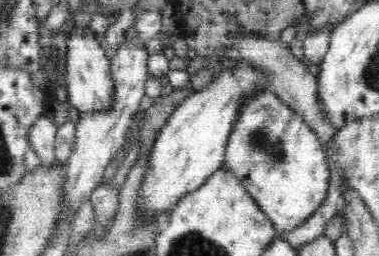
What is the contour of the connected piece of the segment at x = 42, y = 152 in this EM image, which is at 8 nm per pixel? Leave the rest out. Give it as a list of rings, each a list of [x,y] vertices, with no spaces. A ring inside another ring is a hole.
[[[41,115],[35,125],[30,128],[29,140],[31,148],[37,152],[41,165],[53,166],[55,160],[54,146],[58,126],[52,121],[51,115]]]

